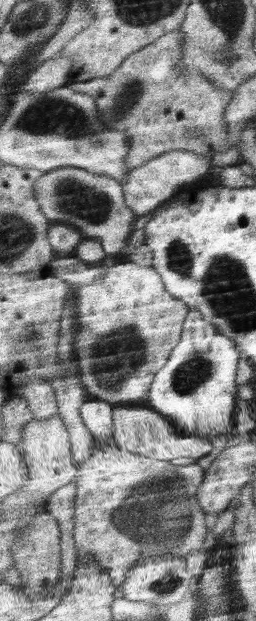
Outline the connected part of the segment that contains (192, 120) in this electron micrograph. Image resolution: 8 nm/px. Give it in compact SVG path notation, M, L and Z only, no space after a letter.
M181 30L162 36L157 42L132 54L113 74L87 82L76 82L74 90L95 99L100 118L106 126L128 132L132 138L126 164L130 170L141 168L154 158L174 150L190 150L197 154L223 154L233 147L228 134L226 112L235 100L235 91L215 86L200 70L182 70L180 62L186 51L186 34Z

